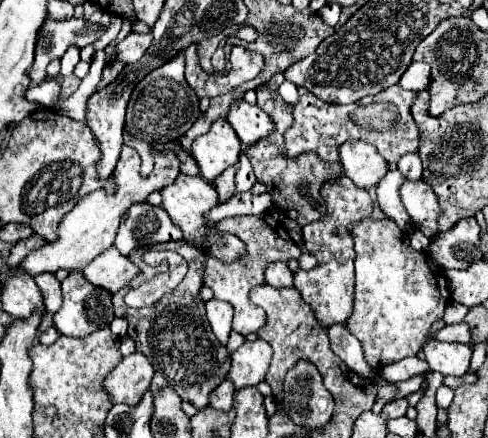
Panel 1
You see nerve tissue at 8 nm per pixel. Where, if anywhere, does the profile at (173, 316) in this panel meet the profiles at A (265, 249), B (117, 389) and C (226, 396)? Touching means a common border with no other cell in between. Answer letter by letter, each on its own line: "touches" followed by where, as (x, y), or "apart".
A: touches (204, 266)
B: touches (150, 363)
C: touches (214, 389)

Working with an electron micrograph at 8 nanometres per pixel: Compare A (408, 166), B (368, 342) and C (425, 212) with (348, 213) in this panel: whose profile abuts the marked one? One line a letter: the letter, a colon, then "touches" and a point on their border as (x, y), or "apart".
A: apart
B: touches (353, 265)
C: apart

